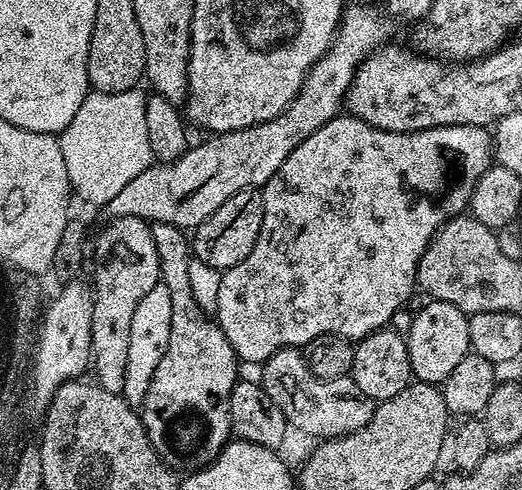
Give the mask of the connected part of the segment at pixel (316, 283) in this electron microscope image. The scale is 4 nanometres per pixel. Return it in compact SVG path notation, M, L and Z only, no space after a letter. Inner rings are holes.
M339 116L328 120L328 124L324 124L324 128L316 128L316 132L312 132L312 136L308 136L308 140L304 140L304 144L300 144L296 148L292 148L292 152L288 156L288 160L284 160L284 164L280 164L280 168L276 168L276 172L265 186L261 187L260 193L262 196L262 223L260 224L260 236L256 240L256 244L252 248L252 252L248 252L248 256L244 256L244 260L240 260L240 264L236 264L232 268L221 271L219 280L219 291L216 294L216 302L213 306L213 313L216 315L218 326L224 332L224 336L228 340L228 344L232 344L234 353L238 355L242 362L257 362L265 363L267 358L270 358L278 350L287 348L301 348L308 344L308 340L312 340L321 334L335 334L336 336L344 336L351 340L361 340L366 335L371 334L374 330L381 330L387 325L386 322L402 305L406 302L406 297L413 290L416 290L416 275L418 273L418 261L422 253L428 248L428 244L434 238L434 233L438 231L447 220L459 217L469 207L470 197L474 191L474 185L480 180L480 176L484 176L484 172L489 170L492 165L492 134L485 126L473 126L472 124L456 124L455 126L437 126L436 128L428 128L427 130L417 130L411 134L404 132L388 132L381 130L375 126L368 125L364 120L352 118L349 116ZM402 182L410 190L415 190L418 194L423 194L426 197L426 203L423 206L402 206Z

